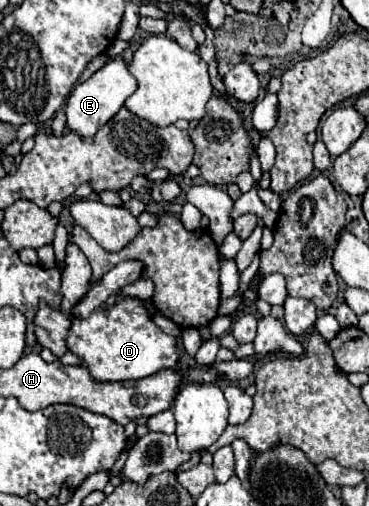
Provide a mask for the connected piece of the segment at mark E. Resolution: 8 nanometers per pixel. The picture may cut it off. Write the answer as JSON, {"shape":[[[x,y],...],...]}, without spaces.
{"shape":[[[109,59],[97,73],[93,73],[87,81],[73,87],[73,91],[67,97],[67,129],[81,135],[81,137],[93,137],[99,127],[103,127],[125,103],[129,95],[137,89],[137,81],[133,75],[129,75],[127,63],[121,59]]]}

